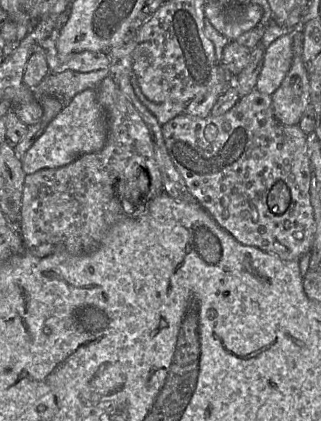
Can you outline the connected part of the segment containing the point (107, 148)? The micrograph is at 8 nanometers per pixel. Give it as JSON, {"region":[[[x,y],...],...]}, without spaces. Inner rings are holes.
{"region":[[[111,75],[95,88],[106,112],[107,141],[102,150],[84,154],[72,163],[41,169],[24,179],[19,233],[24,249],[31,252],[42,244],[62,246],[74,255],[96,250],[108,230],[123,216],[143,213],[148,203],[163,192],[160,170],[154,156],[149,130],[138,110],[121,91]],[[130,183],[132,196],[123,205],[116,194],[117,184]]]}

